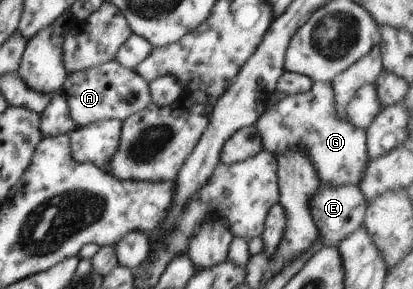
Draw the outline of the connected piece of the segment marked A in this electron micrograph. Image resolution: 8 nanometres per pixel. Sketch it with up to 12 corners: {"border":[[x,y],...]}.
{"border":[[116,58],[68,75],[75,129],[124,121],[152,102],[150,81]]}

